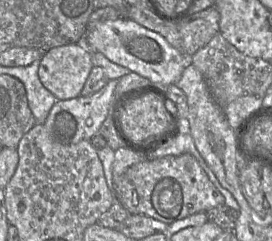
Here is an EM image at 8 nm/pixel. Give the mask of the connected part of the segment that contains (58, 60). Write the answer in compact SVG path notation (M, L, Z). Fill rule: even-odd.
M78 42L46 51L40 60L38 76L57 100L69 100L80 96L92 68L90 49Z

